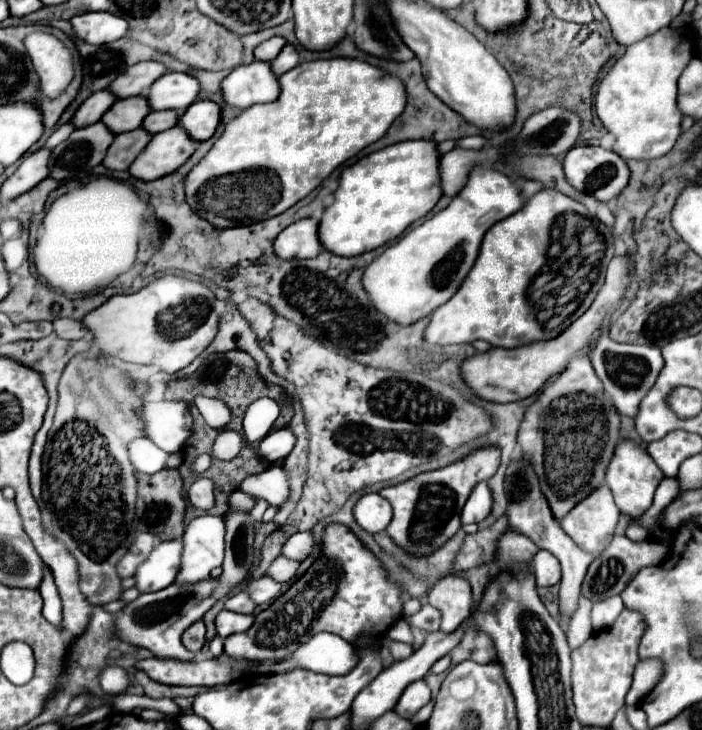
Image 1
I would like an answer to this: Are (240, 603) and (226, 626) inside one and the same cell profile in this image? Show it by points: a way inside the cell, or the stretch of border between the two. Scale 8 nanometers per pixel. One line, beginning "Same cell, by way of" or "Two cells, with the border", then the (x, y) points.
Two cells, with the border (224, 608), (227, 611), (232, 611), (235, 613), (254, 614)

